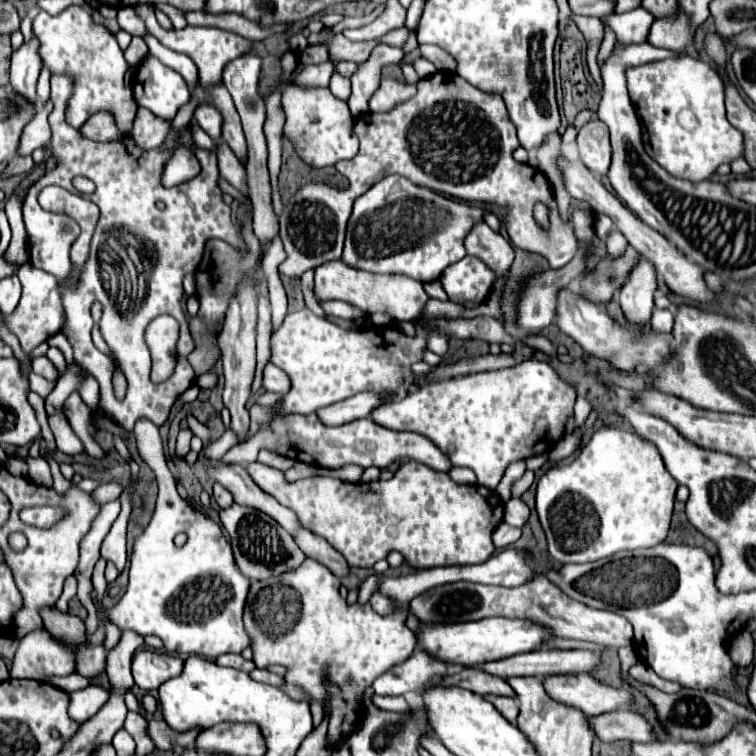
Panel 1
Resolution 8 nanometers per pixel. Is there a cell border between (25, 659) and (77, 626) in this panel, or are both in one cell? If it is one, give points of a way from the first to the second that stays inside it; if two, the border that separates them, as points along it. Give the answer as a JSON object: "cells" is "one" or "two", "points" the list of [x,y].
{"cells":"two","points":[[44,628],[47,629],[47,632],[51,633],[52,637],[55,637],[56,639],[63,641],[64,643],[75,645],[76,648]]}

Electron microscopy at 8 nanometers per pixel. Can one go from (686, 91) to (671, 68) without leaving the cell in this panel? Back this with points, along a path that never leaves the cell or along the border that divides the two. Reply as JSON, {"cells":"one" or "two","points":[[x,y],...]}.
{"cells":"one","points":[[683,79]]}

